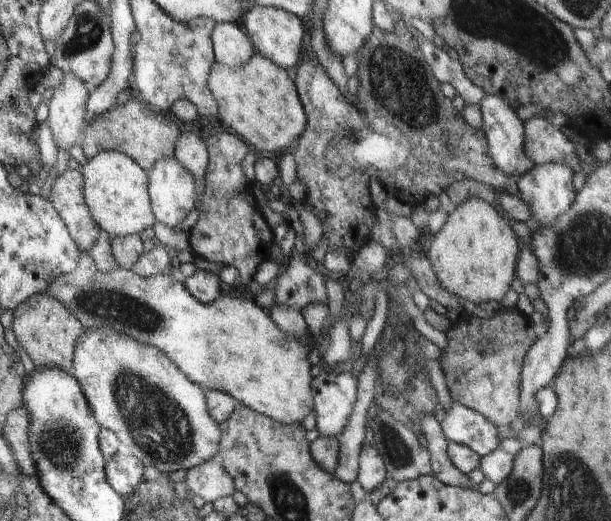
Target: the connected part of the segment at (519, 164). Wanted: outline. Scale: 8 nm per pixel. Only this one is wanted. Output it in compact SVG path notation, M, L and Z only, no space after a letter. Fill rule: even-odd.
M486 94L480 104L483 116L483 131L488 140L488 154L504 174L519 177L528 172L533 164L524 154L524 135L525 128L522 120L518 117L517 110L512 108L504 98L496 94Z

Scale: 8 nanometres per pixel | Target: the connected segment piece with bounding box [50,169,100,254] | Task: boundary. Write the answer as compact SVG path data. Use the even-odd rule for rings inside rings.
M66 170L57 176L51 190L50 201L65 222L79 250L90 254L92 246L98 240L100 228L86 207L83 186L80 170Z

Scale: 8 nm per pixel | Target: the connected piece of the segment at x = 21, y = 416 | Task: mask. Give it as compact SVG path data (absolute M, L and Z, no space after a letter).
M26 407L10 410L4 420L3 435L8 441L16 457L17 464L24 476L37 476L34 460L32 460L28 430L30 417Z

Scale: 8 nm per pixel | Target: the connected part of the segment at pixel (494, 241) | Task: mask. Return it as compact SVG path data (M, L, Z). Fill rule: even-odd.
M468 198L466 202L455 208L452 214L448 214L446 224L434 235L428 259L438 283L444 290L454 294L461 301L470 300L482 306L490 300L501 301L504 298L517 272L518 255L518 240L506 218L492 204L479 198Z

